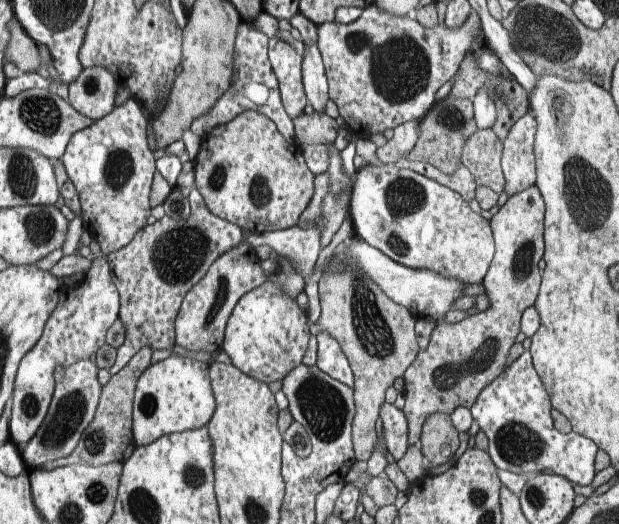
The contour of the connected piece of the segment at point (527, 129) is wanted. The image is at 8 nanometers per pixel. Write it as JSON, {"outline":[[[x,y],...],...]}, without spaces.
{"outline":[[[528,113],[516,121],[503,141],[501,165],[509,197],[530,189],[536,183],[536,131],[538,121]]]}

